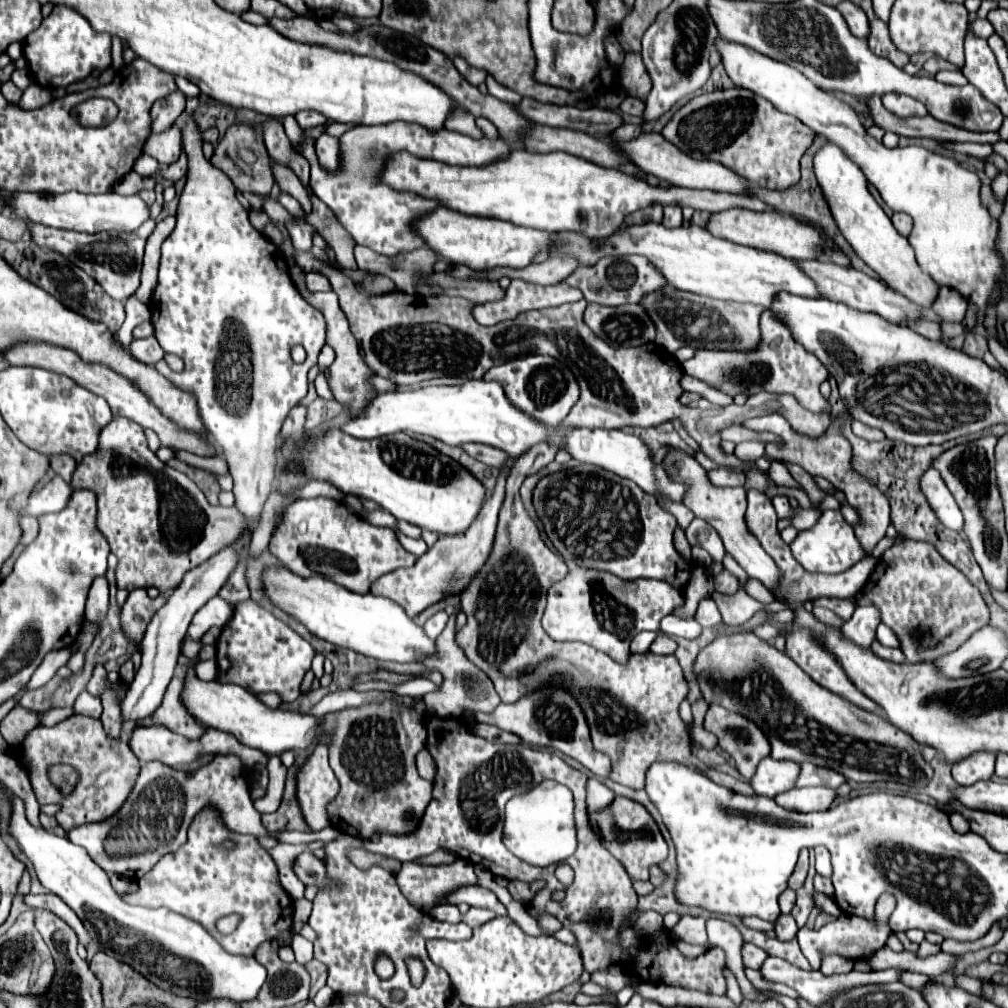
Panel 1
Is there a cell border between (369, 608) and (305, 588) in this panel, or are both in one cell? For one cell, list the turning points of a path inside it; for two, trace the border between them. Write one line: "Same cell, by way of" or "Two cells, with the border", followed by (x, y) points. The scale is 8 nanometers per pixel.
Same cell, by way of (345, 613)

